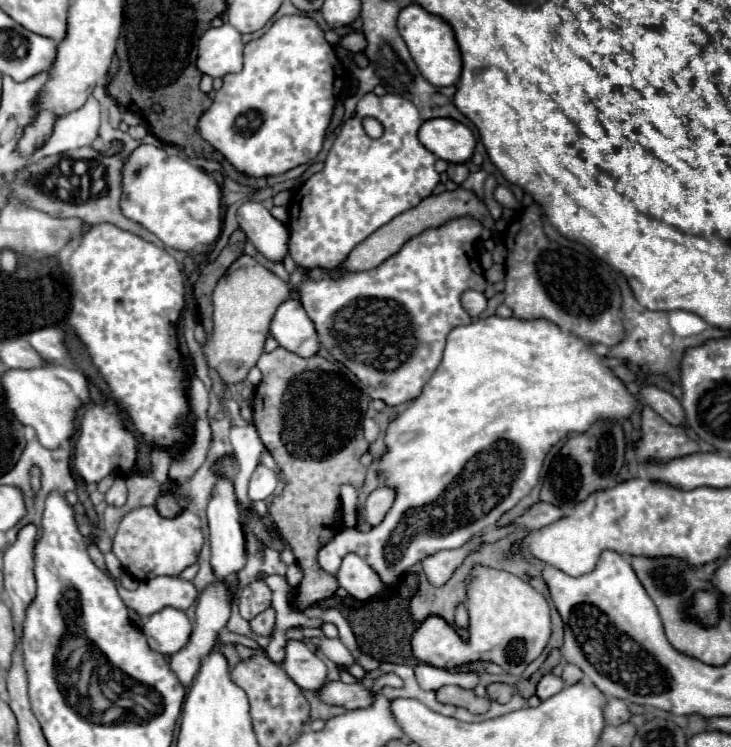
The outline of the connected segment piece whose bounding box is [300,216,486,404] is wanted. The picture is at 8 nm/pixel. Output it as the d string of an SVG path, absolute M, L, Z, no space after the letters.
M472 216L452 218L452 220L444 222L444 224L438 226L438 228L428 228L428 230L424 230L422 234L410 238L394 256L390 256L386 262L382 262L382 264L380 264L378 268L374 268L374 270L368 270L368 272L348 272L348 274L344 274L344 276L338 278L338 280L334 280L334 278L324 278L324 280L312 282L312 280L306 280L306 278L304 278L304 282L302 282L302 286L300 286L300 302L302 302L304 310L308 312L310 320L314 322L314 326L316 326L316 332L318 332L318 336L320 336L322 346L324 346L338 362L342 362L352 374L356 374L360 382L364 382L364 384L368 386L372 398L380 398L380 400L386 402L386 404L404 404L404 402L410 402L410 400L418 398L420 392L422 392L422 388L424 388L424 384L426 384L428 378L436 372L436 368L438 368L438 364L440 364L440 360L442 360L444 342L446 342L448 332L450 332L452 328L456 328L456 326L466 326L466 324L472 322L470 316L466 314L466 310L464 310L462 304L460 304L460 296L462 296L464 290L484 290L484 288L486 288L484 270L482 270L482 266L480 266L480 262L478 262L478 258L476 258L476 252L474 252L474 240L480 236L480 232L482 232L482 224L480 224L476 218L472 218Z

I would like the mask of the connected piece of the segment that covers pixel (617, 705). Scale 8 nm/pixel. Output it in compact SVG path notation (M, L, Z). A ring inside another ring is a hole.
M610 698L604 706L604 718L606 718L606 724L608 726L620 726L624 722L630 720L630 712L628 712L628 706L624 700L618 700L618 698Z

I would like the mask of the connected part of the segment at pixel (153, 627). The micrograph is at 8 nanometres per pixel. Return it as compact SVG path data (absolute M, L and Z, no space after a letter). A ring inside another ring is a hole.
M166 606L164 610L144 618L142 632L148 638L152 650L160 654L176 654L188 644L192 624L184 610Z

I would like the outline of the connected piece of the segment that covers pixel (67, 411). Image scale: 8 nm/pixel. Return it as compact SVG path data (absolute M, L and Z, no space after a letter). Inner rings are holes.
M46 366L32 370L6 370L2 382L8 396L8 406L14 412L14 416L22 424L34 426L38 440L50 450L60 448L74 436L78 408L92 404L88 380L76 368Z

